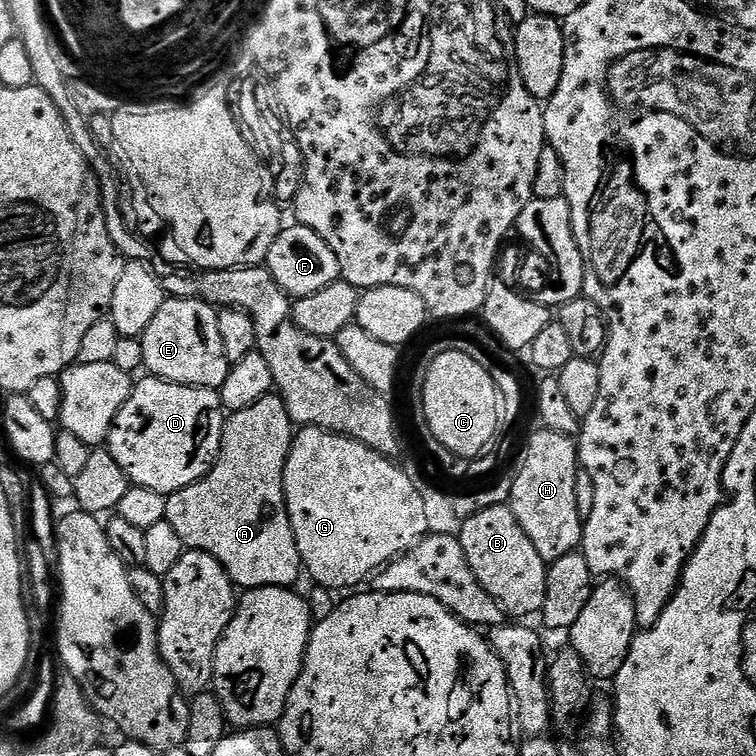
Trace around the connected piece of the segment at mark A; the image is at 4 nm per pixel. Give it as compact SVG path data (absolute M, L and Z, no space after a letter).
M270 394L266 398L254 402L254 406L246 406L246 410L238 410L237 412L231 413L231 415L225 419L224 433L222 434L220 453L216 459L216 464L197 482L197 484L186 486L182 490L173 492L172 495L168 497L168 505L166 506L164 518L170 522L170 526L174 526L174 531L178 533L178 538L182 538L185 549L193 552L205 552L214 558L218 558L218 562L226 570L226 574L232 580L233 584L236 585L237 589L292 588L293 585L295 585L295 580L298 579L299 576L302 576L300 555L298 554L298 546L296 545L294 530L290 522L286 494L284 493L284 467L286 466L288 455L292 449L293 439L294 425L284 405L284 399L278 394Z

